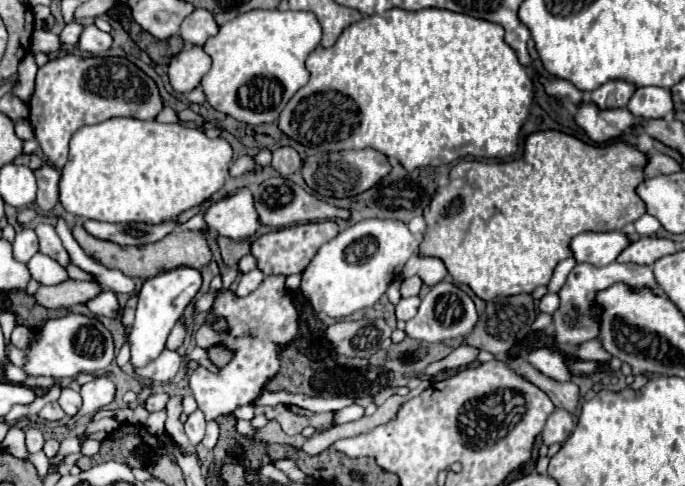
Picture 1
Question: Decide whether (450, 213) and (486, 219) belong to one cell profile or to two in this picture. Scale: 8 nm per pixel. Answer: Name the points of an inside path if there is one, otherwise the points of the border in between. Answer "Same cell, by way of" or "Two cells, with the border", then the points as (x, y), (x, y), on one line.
Same cell, by way of (474, 207)

